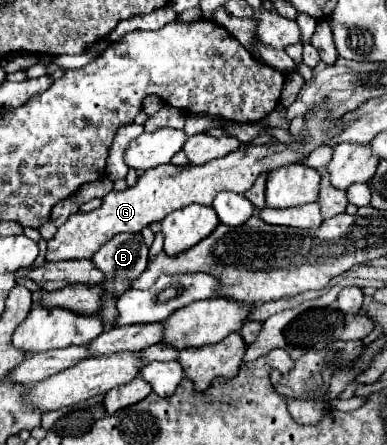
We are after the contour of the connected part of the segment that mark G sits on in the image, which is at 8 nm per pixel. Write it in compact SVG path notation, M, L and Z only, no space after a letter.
M314 113L314 117L310 117L310 121L306 121L304 125L304 143L302 143L302 151L296 151L294 145L286 145L286 149L282 149L282 153L274 153L274 149L262 149L262 147L254 147L250 149L250 145L238 149L238 153L230 153L218 161L208 161L206 165L184 165L184 167L176 167L176 165L160 165L160 167L154 167L150 171L146 171L138 183L134 187L128 187L126 191L110 191L106 195L106 199L102 199L102 205L90 213L74 213L68 217L68 221L64 225L58 227L56 235L48 241L48 251L46 251L46 259L48 261L68 261L68 259L92 259L92 255L98 251L98 245L102 245L104 241L108 241L110 237L118 235L118 233L138 233L140 229L144 229L146 225L152 225L152 223L160 223L168 213L176 211L176 209L182 209L186 205L192 205L192 203L198 203L198 205L212 205L214 197L220 193L220 191L234 191L234 193L244 193L248 191L256 177L260 173L268 173L268 171L274 171L278 167L284 167L288 163L294 163L294 161L302 161L312 149L316 149L322 141L326 141L326 133L338 133L338 125L336 121L330 121L326 119L326 113Z

